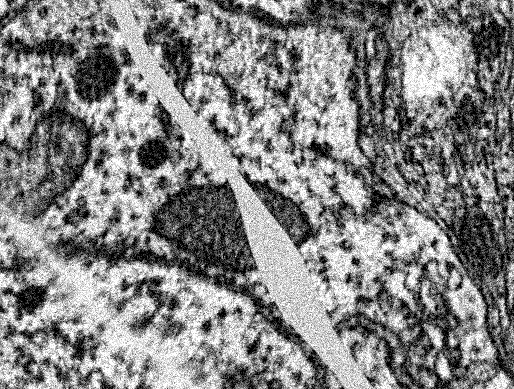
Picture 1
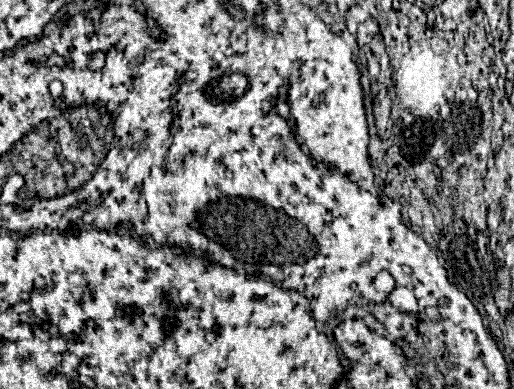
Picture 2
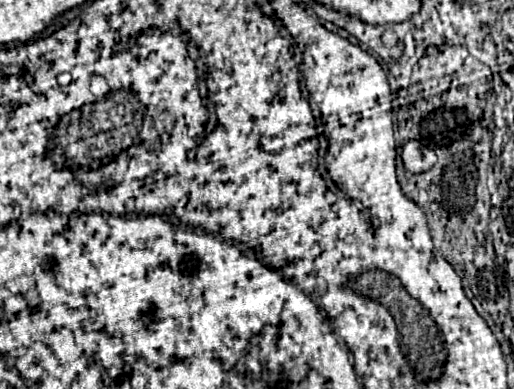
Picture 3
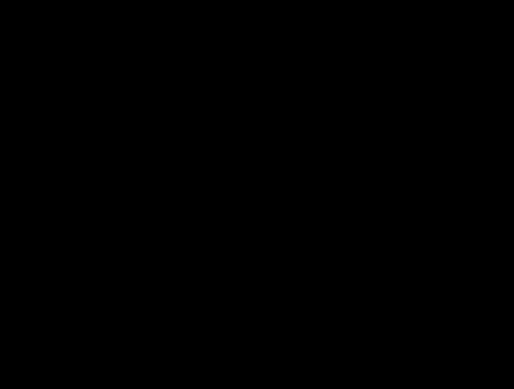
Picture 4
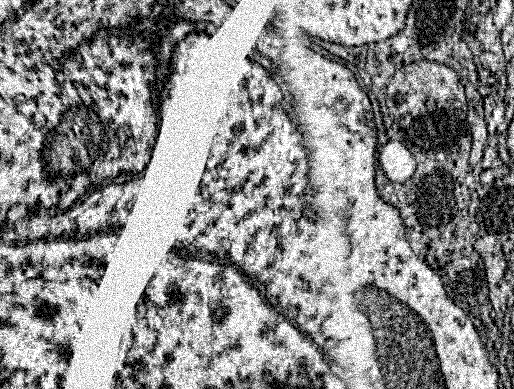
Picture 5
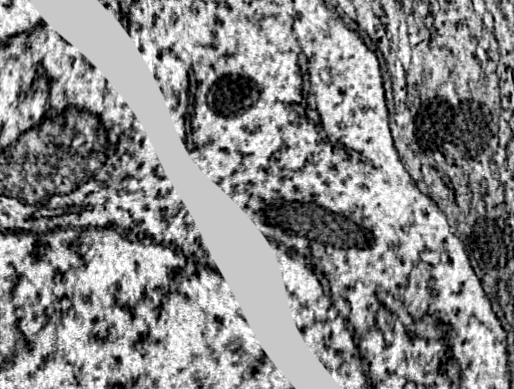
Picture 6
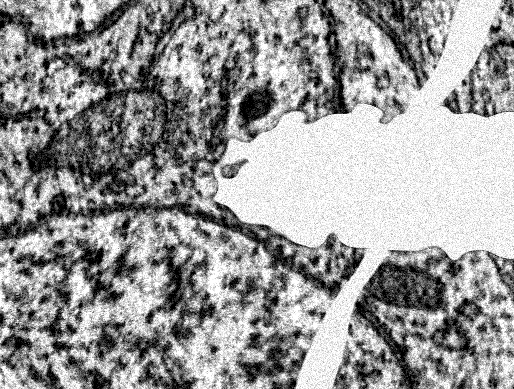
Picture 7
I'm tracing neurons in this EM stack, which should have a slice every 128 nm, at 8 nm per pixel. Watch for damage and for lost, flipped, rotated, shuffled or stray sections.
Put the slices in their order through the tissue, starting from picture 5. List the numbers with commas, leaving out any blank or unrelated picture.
5, 3, 7, 6, 2, 1

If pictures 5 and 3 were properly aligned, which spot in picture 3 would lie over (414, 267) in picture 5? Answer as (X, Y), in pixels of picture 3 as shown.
(437, 265)

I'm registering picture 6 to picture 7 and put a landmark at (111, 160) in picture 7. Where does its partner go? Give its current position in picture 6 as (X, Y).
(54, 183)

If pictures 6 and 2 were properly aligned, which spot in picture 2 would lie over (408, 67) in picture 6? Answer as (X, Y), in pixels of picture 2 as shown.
(399, 76)

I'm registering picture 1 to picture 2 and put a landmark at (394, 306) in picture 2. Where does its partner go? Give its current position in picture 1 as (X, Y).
(400, 294)

